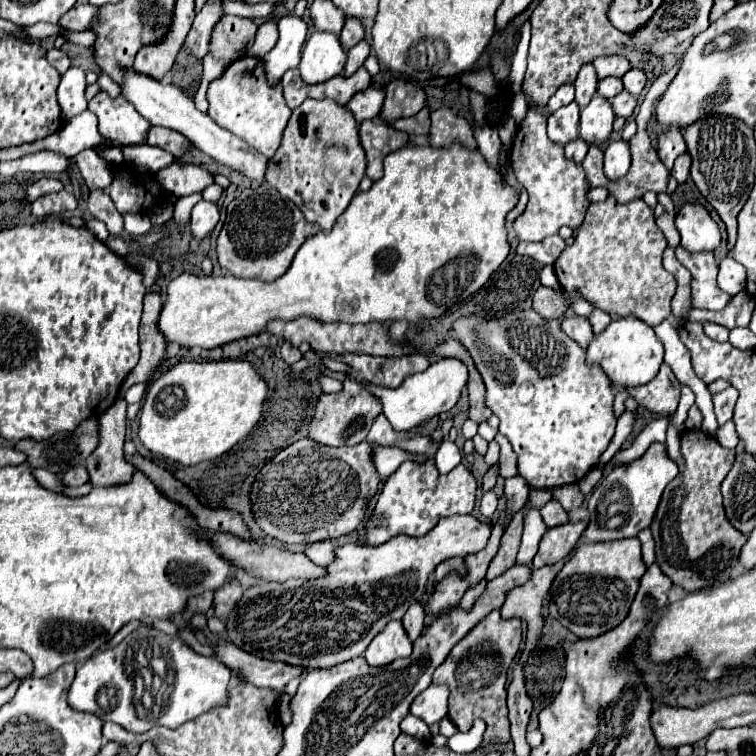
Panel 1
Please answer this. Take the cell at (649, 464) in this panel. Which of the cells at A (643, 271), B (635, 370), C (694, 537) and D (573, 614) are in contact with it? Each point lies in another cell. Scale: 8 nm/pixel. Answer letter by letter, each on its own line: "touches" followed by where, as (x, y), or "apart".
A: apart
B: apart
C: touches (652, 518)
D: touches (608, 541)

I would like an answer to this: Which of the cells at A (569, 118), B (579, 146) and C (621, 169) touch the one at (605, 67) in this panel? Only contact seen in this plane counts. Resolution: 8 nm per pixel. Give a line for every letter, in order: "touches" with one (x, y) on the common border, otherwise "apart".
A: apart
B: apart
C: apart

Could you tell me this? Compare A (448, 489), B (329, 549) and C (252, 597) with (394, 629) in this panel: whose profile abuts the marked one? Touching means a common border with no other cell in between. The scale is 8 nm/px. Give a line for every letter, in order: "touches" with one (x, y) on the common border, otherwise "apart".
A: apart
B: apart
C: touches (378, 634)

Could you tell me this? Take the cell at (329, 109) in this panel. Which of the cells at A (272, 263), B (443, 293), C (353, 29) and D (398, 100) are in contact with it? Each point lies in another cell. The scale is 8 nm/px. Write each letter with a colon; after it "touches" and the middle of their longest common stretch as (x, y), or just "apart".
A: touches (298, 208)
B: touches (340, 214)
C: apart
D: apart

